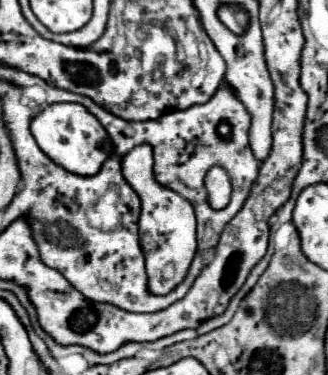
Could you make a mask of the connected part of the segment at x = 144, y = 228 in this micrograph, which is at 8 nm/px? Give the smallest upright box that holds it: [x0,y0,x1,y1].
[122,143,196,295]

